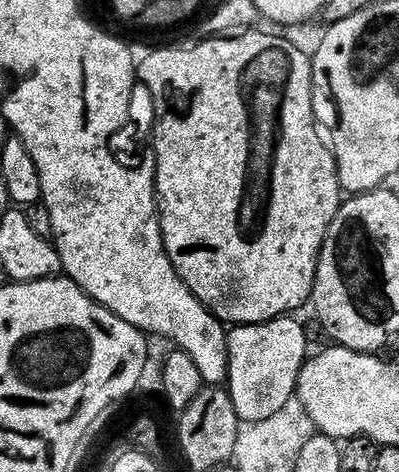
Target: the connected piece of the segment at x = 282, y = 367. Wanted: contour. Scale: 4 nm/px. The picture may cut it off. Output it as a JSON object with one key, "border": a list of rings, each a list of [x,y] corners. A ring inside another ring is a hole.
{"border":[[[293,315],[274,316],[259,324],[236,324],[226,333],[228,366],[225,387],[232,398],[239,421],[257,422],[269,418],[295,395],[298,372],[308,349],[306,332]]]}

